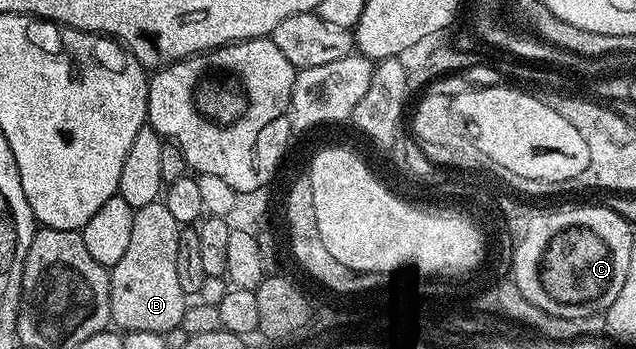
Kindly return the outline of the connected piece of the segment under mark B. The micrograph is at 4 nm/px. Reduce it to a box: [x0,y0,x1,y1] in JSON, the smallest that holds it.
[108,202,186,333]

